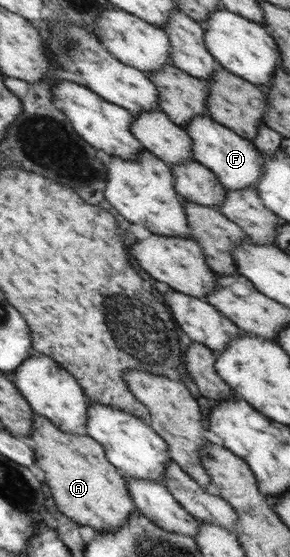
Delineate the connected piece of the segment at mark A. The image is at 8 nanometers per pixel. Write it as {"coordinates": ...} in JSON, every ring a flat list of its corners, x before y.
{"coordinates":[[36,414,32,435,27,442,33,449,34,462,42,470,57,508,79,526,89,526,98,533,116,531,136,511,126,478,108,462,103,445,92,437,64,433,52,421]]}

